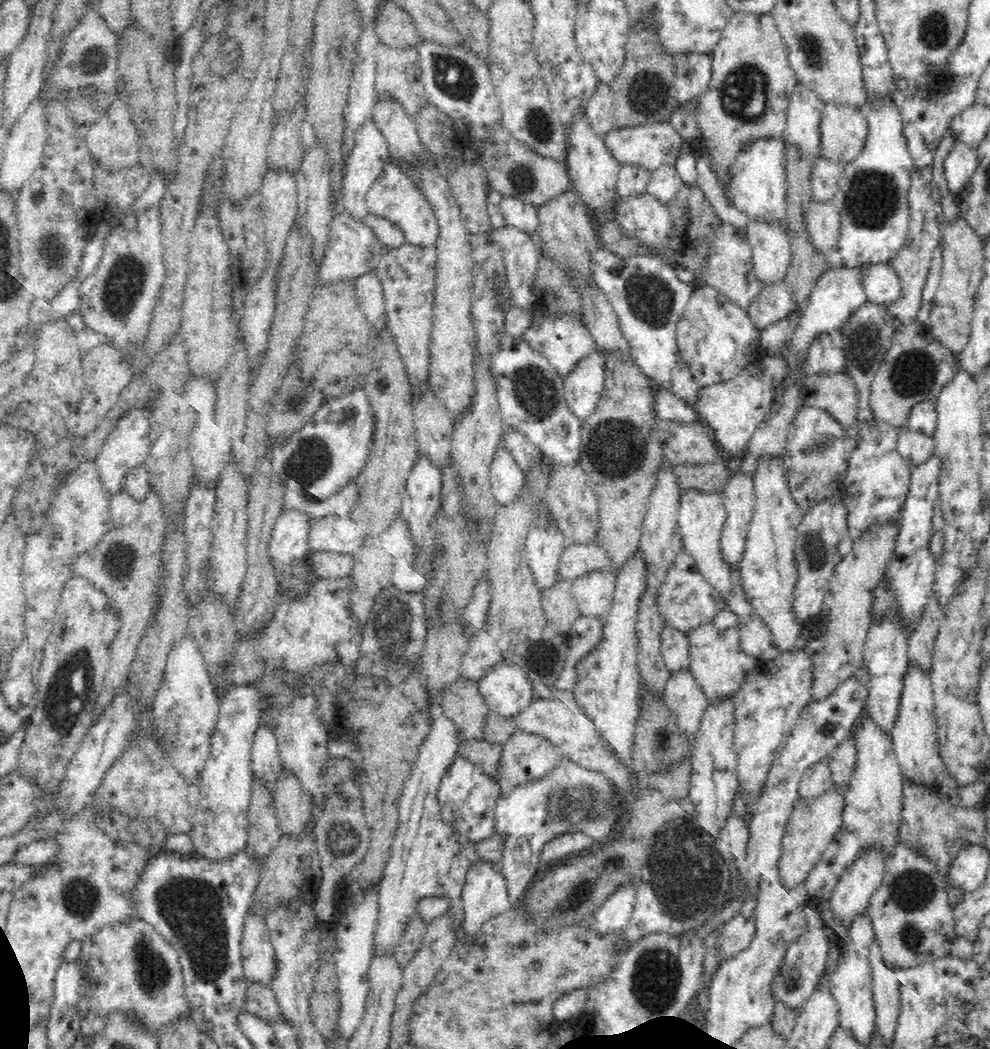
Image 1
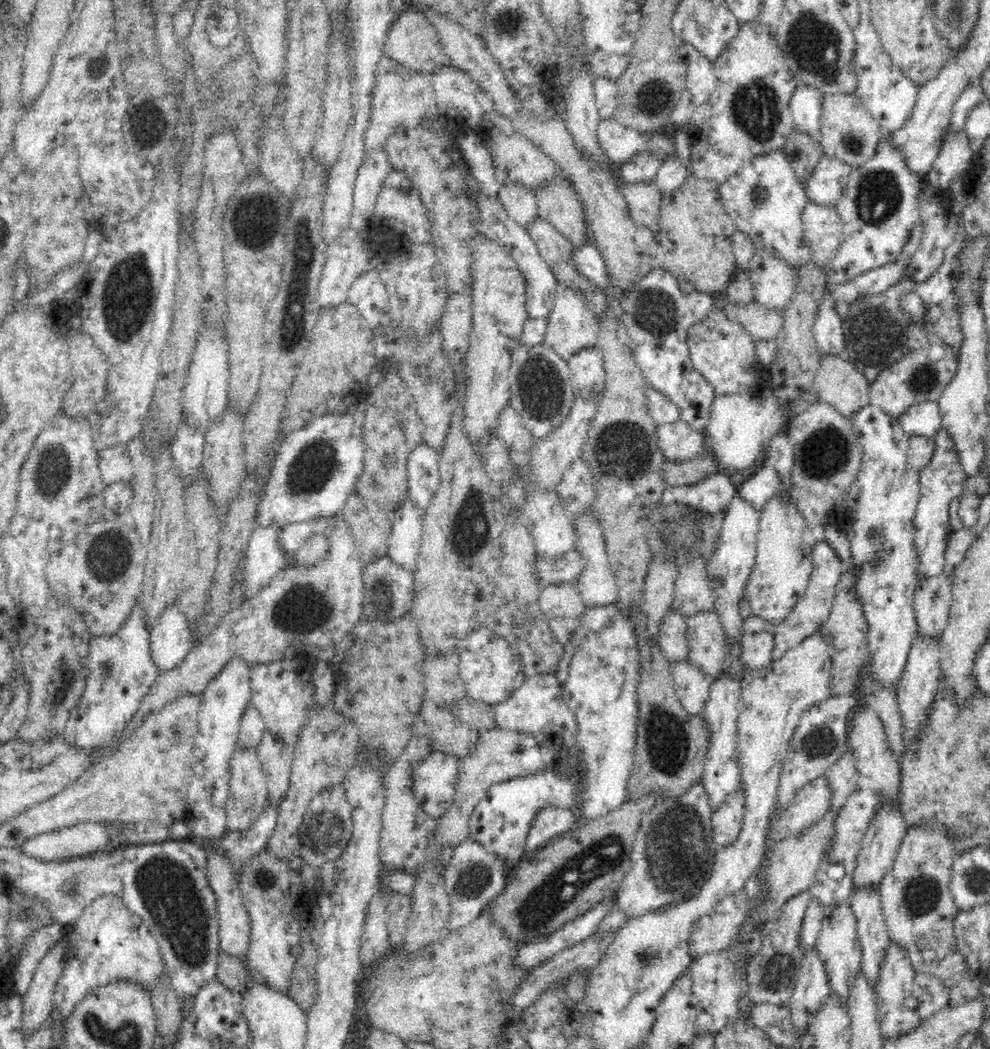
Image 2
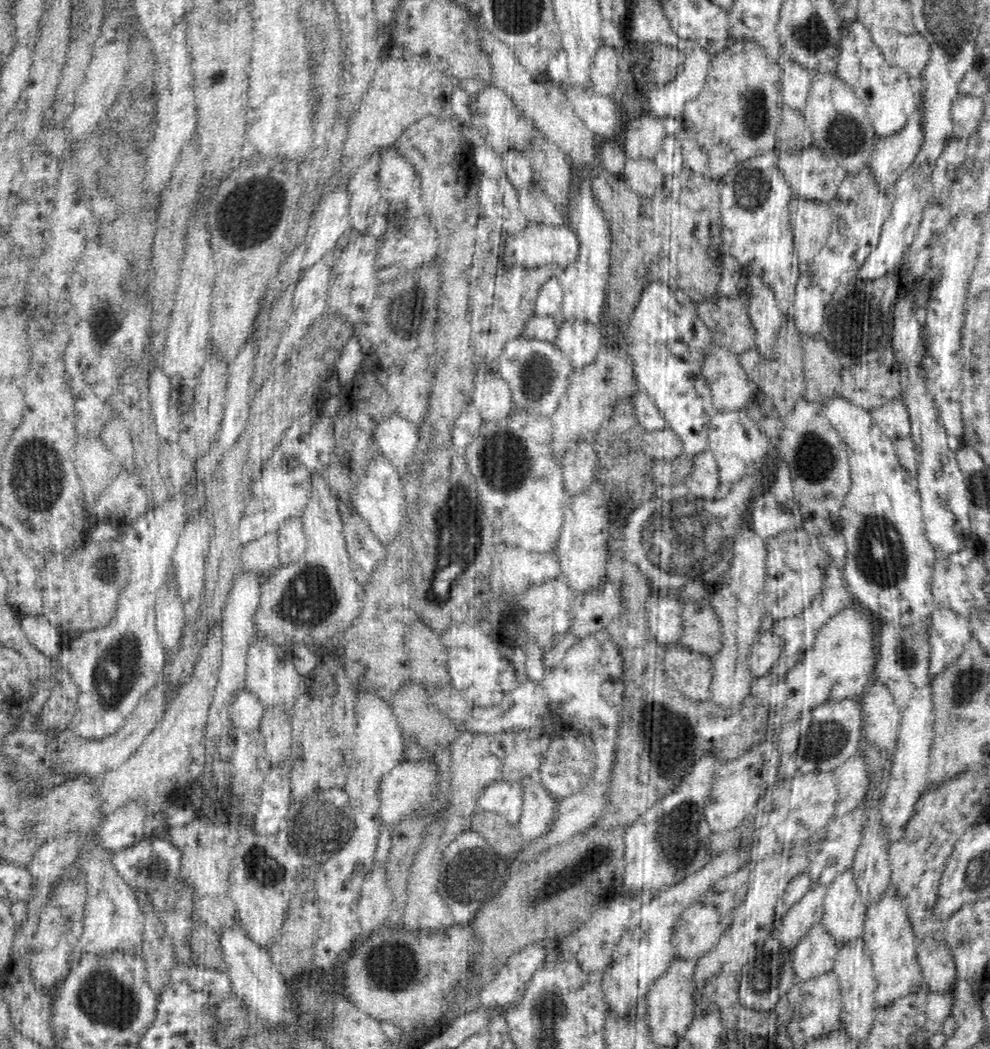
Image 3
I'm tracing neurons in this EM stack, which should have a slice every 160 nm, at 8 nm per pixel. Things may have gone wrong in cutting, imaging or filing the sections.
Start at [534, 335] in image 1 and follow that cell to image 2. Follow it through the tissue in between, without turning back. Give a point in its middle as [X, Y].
[573, 325]

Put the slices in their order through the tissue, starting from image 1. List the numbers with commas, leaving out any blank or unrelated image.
1, 2, 3

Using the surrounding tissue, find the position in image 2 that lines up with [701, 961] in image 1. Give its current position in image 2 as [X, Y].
[692, 954]

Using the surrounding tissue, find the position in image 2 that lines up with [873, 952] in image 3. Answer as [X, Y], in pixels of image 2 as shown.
[873, 963]

